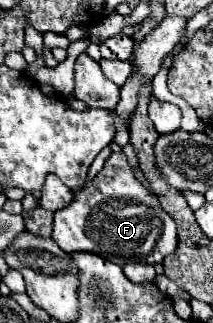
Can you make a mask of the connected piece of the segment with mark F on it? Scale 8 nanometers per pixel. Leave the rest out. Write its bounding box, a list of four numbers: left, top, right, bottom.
[53,151,179,265]

